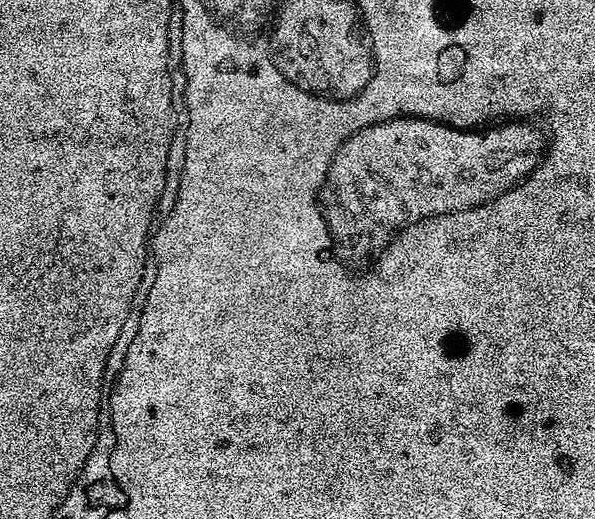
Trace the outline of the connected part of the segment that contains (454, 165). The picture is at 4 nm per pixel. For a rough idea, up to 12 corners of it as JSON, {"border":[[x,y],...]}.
{"border":[[403,118],[342,148],[358,176],[434,190],[434,213],[492,203],[542,156],[539,129]]}

